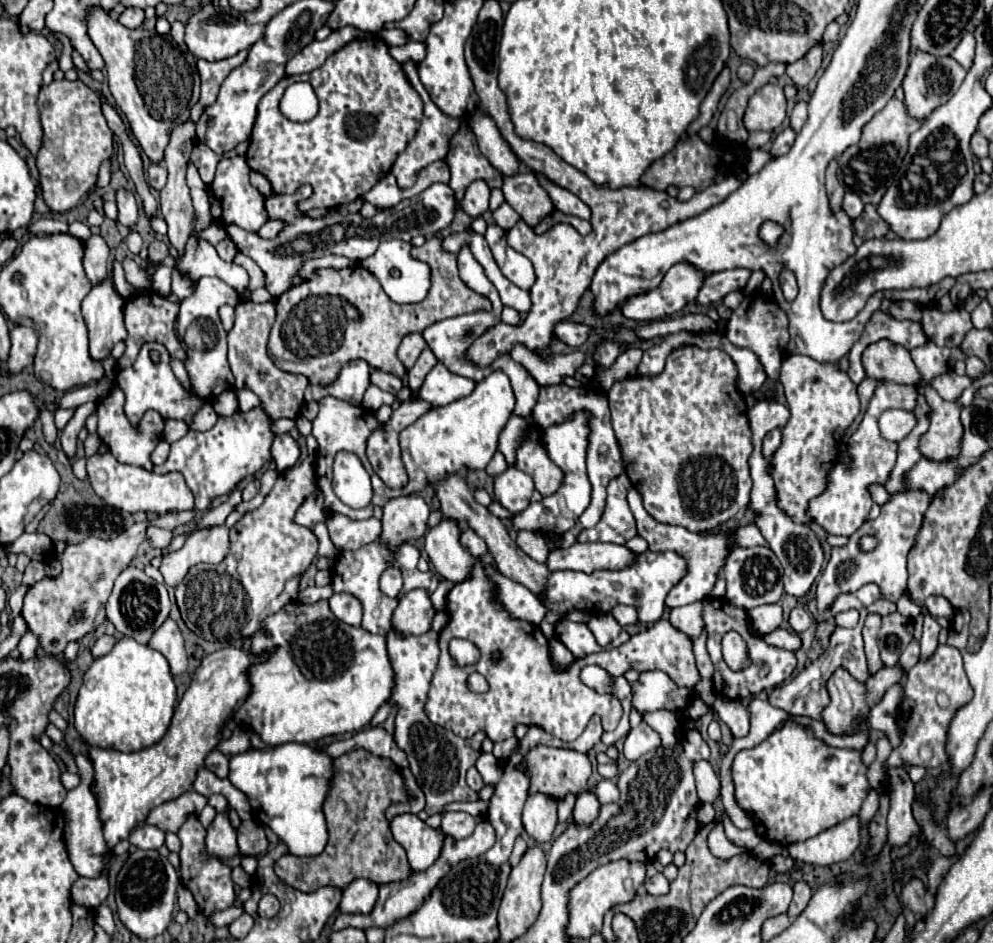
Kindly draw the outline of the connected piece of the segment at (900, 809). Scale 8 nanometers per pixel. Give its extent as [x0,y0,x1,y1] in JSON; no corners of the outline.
[887,768,921,848]

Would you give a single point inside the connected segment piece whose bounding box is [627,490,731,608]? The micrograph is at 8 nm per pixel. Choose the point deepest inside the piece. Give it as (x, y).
(706, 552)

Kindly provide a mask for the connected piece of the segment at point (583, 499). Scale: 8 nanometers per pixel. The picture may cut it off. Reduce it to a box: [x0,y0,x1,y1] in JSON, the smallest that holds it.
[513,410,591,534]

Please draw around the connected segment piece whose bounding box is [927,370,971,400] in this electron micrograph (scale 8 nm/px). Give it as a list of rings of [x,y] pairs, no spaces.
[[[953,370],[951,372],[945,372],[945,374],[939,374],[935,376],[931,382],[927,382],[927,386],[935,388],[939,392],[941,398],[947,398],[947,400],[955,400],[961,396],[961,392],[971,384],[971,378],[967,376],[959,376],[955,374]]]

